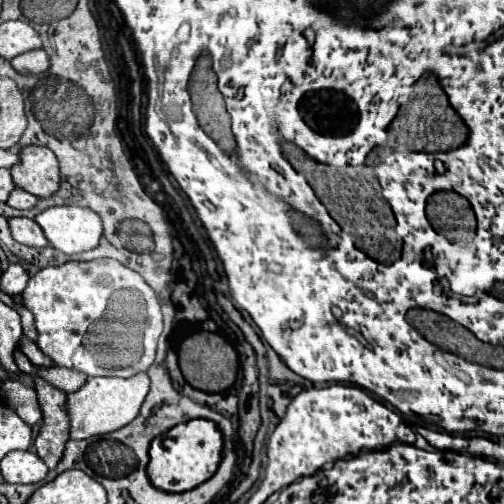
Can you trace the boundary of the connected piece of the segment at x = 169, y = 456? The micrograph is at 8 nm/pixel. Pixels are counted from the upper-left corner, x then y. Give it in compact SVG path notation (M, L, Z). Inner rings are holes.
M190 420L176 424L162 436L156 436L150 446L150 462L148 462L148 478L154 488L164 492L186 492L208 480L220 462L222 450L222 434L218 426L210 420Z

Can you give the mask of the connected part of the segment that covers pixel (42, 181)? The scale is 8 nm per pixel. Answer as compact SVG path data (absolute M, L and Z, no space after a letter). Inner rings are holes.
M30 144L24 146L18 156L20 164L10 168L14 184L38 198L52 196L60 184L58 160L54 152L50 152L46 146Z

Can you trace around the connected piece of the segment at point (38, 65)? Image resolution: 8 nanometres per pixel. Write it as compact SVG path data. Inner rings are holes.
M34 48L30 52L22 52L14 56L10 64L20 74L42 74L48 70L48 56L44 56L42 48Z

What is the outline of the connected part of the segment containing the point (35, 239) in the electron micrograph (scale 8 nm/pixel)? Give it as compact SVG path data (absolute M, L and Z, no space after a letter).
M8 218L8 226L12 232L12 238L26 246L48 246L48 240L44 240L44 232L40 232L40 226L30 218Z

